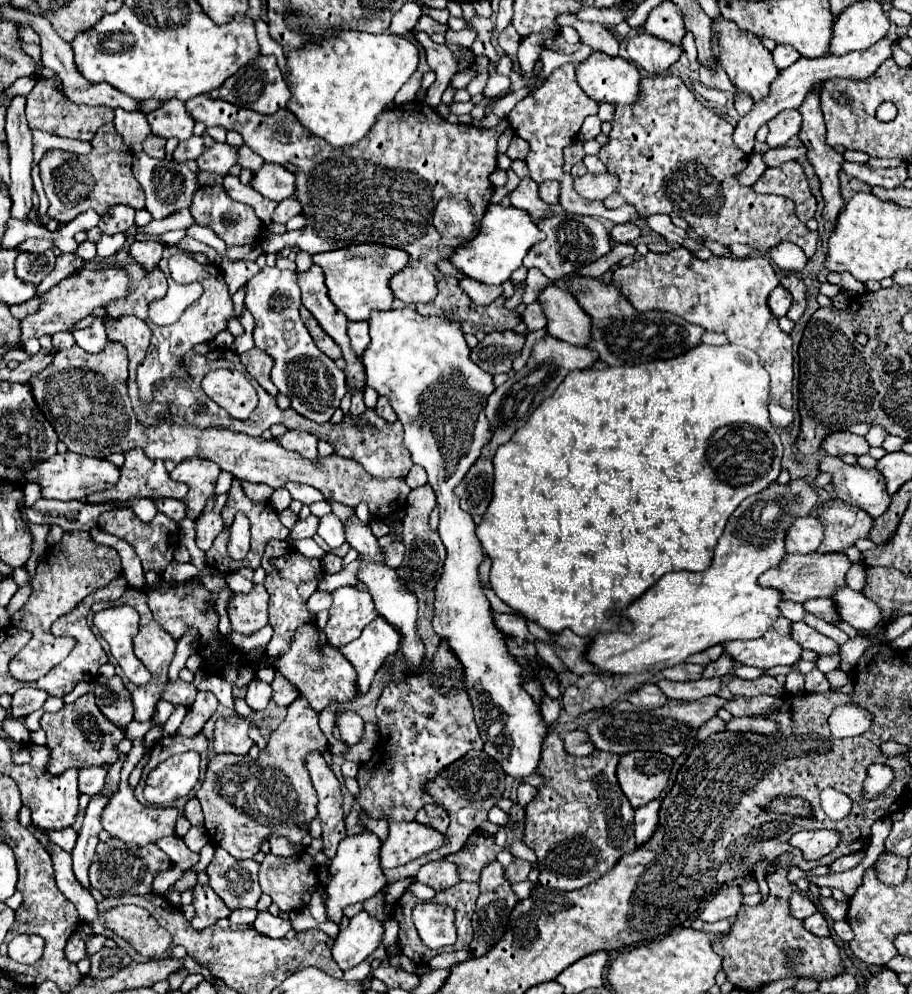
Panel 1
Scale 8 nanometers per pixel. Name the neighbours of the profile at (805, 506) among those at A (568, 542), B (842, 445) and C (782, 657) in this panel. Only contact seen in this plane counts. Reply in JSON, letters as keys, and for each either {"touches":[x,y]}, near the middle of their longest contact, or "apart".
{"A":{"touches":[711,556]},"B":"apart","C":{"touches":[753,638]}}

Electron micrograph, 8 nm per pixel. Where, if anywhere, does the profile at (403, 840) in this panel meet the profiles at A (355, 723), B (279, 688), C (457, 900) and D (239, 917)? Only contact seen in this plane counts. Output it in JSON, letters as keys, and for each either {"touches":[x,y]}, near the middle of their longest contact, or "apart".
{"A":"apart","B":"apart","C":"apart","D":"apart"}

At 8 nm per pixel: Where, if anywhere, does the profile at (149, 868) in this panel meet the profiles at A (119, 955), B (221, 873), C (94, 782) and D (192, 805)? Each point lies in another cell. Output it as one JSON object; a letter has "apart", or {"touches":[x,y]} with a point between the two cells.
{"A":"apart","B":"apart","C":"apart","D":"apart"}

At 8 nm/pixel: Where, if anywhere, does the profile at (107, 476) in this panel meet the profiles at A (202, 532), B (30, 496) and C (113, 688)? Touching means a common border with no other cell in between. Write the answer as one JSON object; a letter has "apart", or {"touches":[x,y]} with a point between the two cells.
{"A":"apart","B":{"touches":[35,483]},"C":"apart"}

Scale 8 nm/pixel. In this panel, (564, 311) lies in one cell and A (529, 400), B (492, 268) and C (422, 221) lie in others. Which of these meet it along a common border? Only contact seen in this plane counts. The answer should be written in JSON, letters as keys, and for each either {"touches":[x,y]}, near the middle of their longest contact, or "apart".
{"A":{"touches":[566,341]},"B":"apart","C":"apart"}

